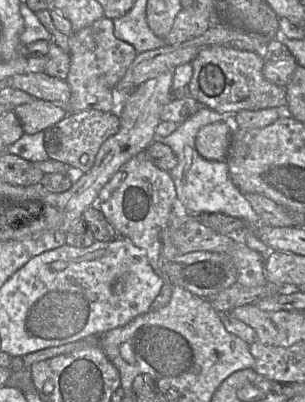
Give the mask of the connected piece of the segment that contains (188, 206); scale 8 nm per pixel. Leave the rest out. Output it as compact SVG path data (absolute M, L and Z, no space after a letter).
M200 107L195 114L178 124L177 129L173 133L160 140L172 148L178 160L177 165L169 173L175 185L180 210L192 214L221 213L243 220L246 227L230 233L229 238L236 243L247 245L265 258L272 250L255 234L259 228L264 226L264 223L247 201L244 193L232 182L226 160L207 160L198 153L195 146L197 133L203 126L218 121L231 123L232 115L234 114L218 113L207 107Z

